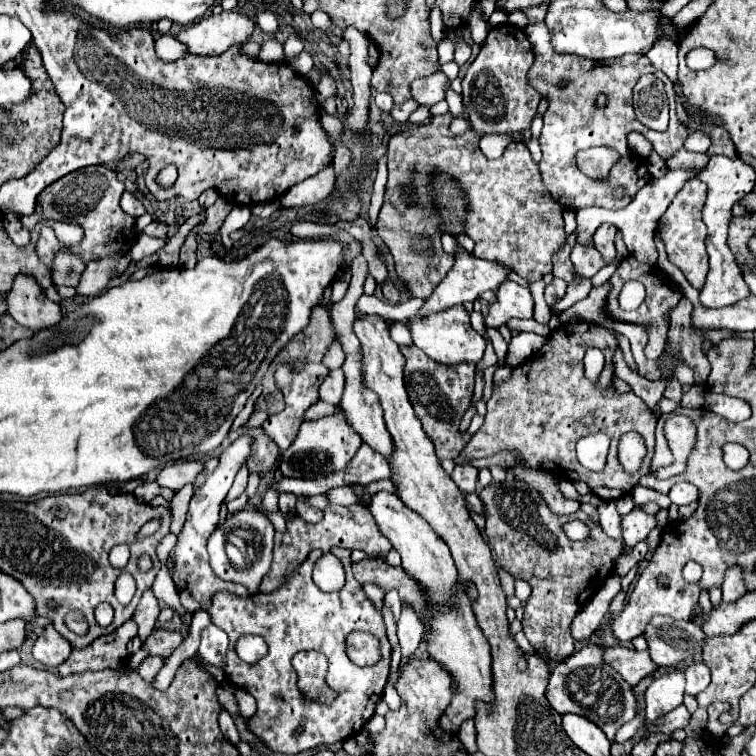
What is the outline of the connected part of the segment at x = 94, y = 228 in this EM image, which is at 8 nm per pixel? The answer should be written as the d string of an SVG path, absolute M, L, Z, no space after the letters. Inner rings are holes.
M105 165L83 167L45 187L37 197L35 213L21 217L21 223L27 229L33 229L35 223L41 219L59 219L59 221L79 223L85 229L85 237L77 247L73 247L73 251L79 253L85 263L107 257L117 251L127 253L137 241L137 233L133 229L135 219L131 215L125 215L125 211L121 211L119 207L119 199L123 191L125 187L117 179L117 173L111 167L105 167Z

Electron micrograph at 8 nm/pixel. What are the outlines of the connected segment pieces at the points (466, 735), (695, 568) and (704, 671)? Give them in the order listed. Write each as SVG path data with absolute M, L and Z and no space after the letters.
M468 719L461 724L459 731L457 732L459 739L464 743L463 746L469 753L475 753L478 751L476 743L476 729L473 719Z
M689 561L687 565L685 565L685 569L683 569L683 577L685 577L685 581L689 581L689 583L699 583L701 581L701 565L699 563L695 563L695 561Z
M699 661L699 663L691 663L691 665L685 669L685 677L687 677L685 693L695 697L697 693L701 693L701 691L709 685L709 681L711 681L711 671L709 671L709 667L707 667L703 661Z

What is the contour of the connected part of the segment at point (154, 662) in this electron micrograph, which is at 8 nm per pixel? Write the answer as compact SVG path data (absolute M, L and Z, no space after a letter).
M147 657L141 665L139 665L139 675L147 681L147 683L151 683L151 679L157 675L157 671L161 669L161 665L163 665L163 659L161 657Z

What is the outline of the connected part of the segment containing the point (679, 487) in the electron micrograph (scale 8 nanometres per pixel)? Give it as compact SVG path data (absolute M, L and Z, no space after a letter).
M675 483L669 491L669 499L675 505L689 505L691 501L699 499L699 489L693 483Z

